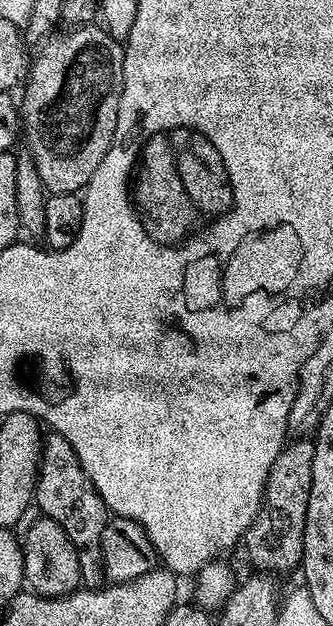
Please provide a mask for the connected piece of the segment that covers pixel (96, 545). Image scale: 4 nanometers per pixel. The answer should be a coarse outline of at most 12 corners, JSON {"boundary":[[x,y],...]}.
{"boundary":[[63,435],[41,447],[35,505],[77,548],[84,588],[102,588],[111,514]]}

